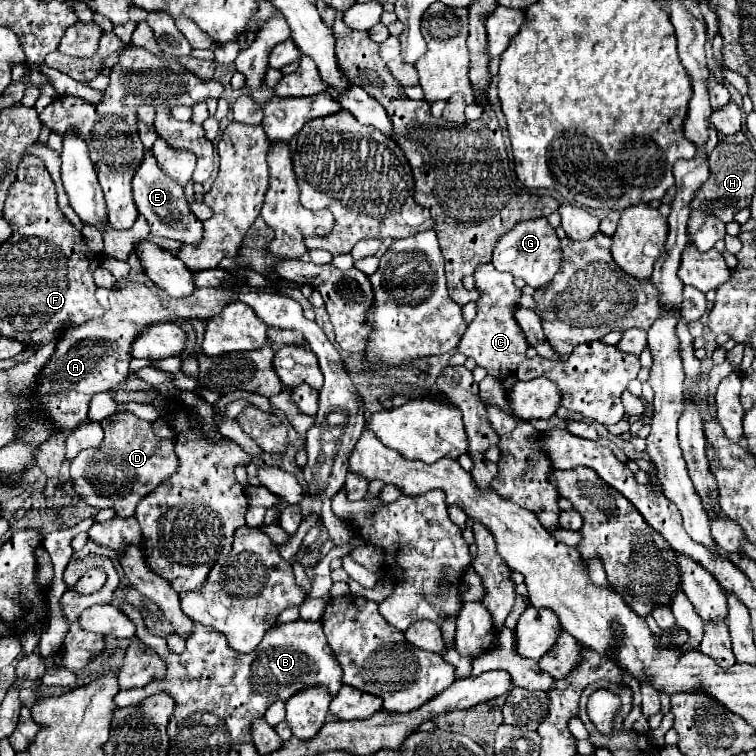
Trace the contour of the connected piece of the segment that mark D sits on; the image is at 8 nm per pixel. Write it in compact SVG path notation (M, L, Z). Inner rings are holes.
M103 421L105 439L99 449L81 451L71 463L77 493L91 507L113 507L117 515L131 517L137 503L177 469L173 439L155 435L147 421Z

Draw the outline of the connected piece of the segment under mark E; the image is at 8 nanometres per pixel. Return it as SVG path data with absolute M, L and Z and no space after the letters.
M145 149L143 161L141 161L139 169L135 171L135 177L133 177L133 199L135 199L135 205L137 205L139 213L147 219L151 235L171 237L171 239L177 239L181 243L199 243L201 241L203 225L189 211L183 187L179 183L173 183L173 179L169 179L161 171L161 167L157 167L157 159L153 159L153 151L151 149Z

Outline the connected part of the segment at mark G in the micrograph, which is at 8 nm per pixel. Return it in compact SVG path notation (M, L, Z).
M547 217L517 223L507 235L501 237L493 251L493 265L497 271L509 271L535 289L545 287L555 277L555 273L559 271L559 263L561 243L559 237L555 235L555 229L549 225Z

